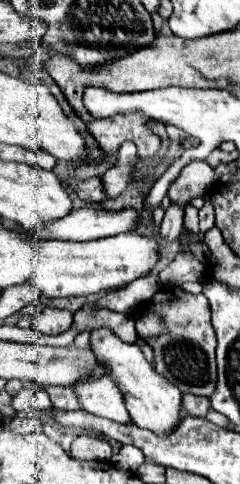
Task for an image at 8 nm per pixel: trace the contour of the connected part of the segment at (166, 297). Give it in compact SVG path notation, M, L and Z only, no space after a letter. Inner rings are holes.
M161 286L153 296L159 304L159 312L167 316L167 332L155 340L147 340L155 352L155 370L165 376L183 394L211 396L217 384L217 364L215 364L215 328L211 324L211 306L203 294L187 294L179 286Z

